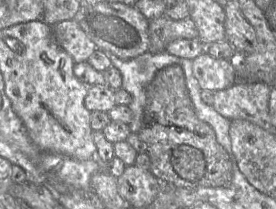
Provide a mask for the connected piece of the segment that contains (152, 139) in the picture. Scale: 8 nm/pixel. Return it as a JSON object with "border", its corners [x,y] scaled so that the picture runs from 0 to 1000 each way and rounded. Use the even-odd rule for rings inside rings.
{"border":[[[652,311],[576,335],[533,411],[529,498],[496,641],[533,703],[543,818],[587,880],[674,904],[830,895],[841,880],[841,756],[786,679],[768,608],[714,560]]]}

